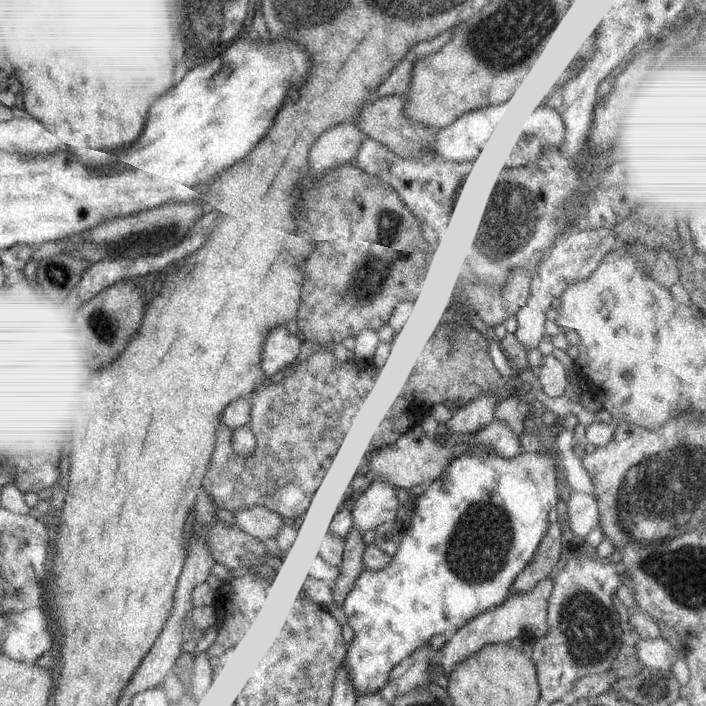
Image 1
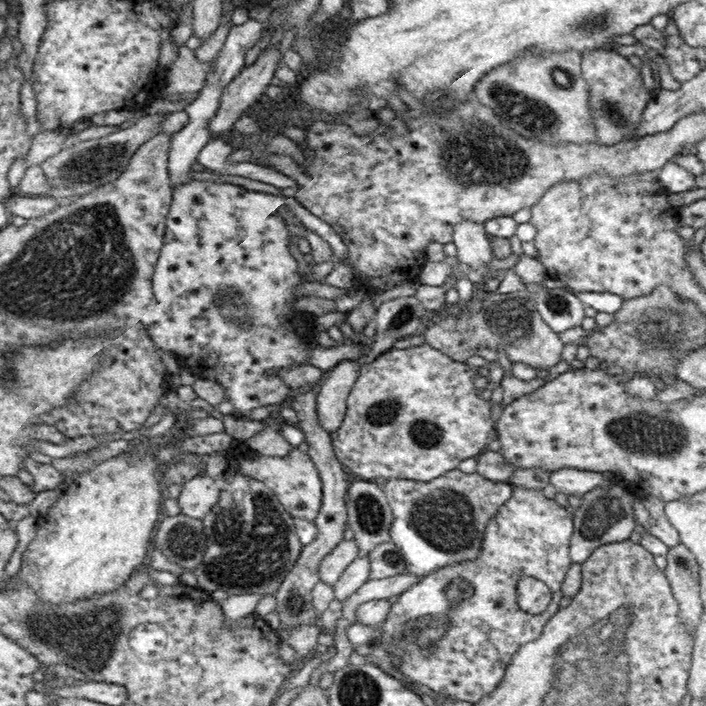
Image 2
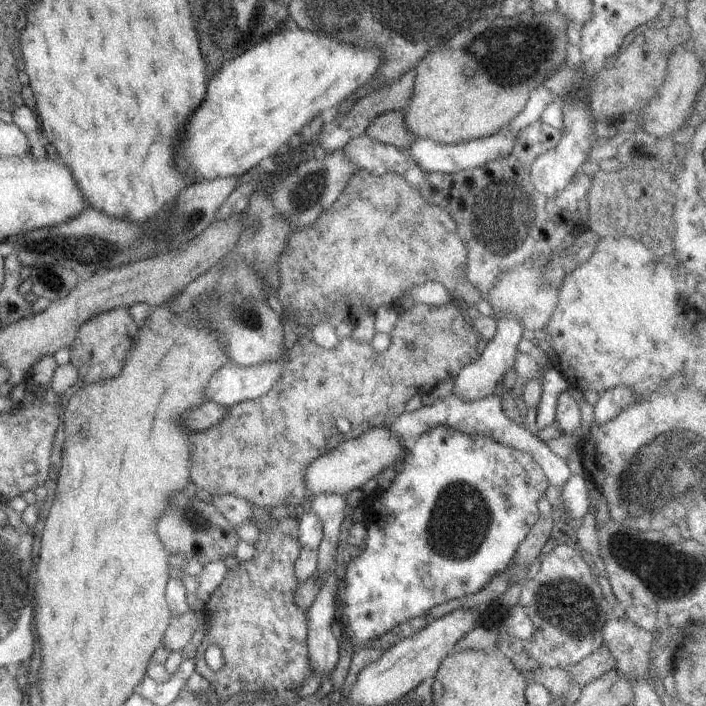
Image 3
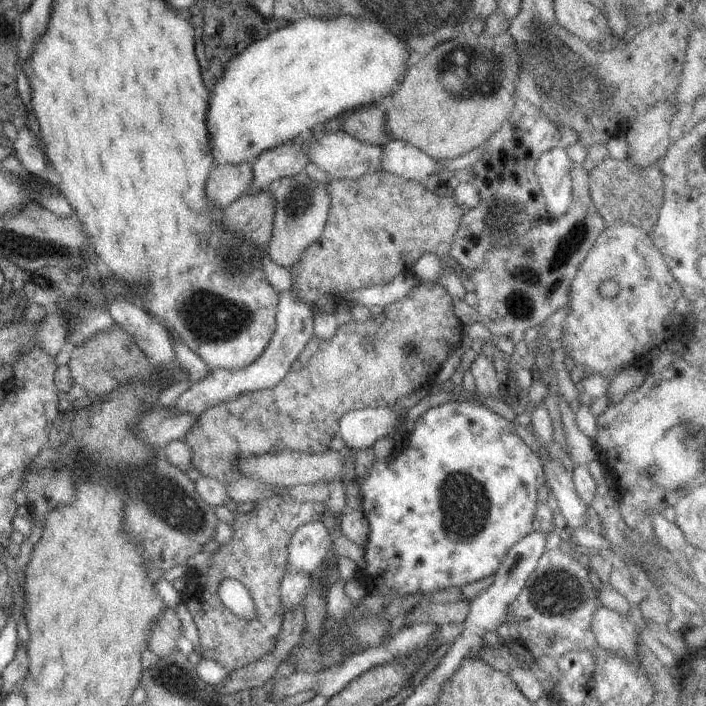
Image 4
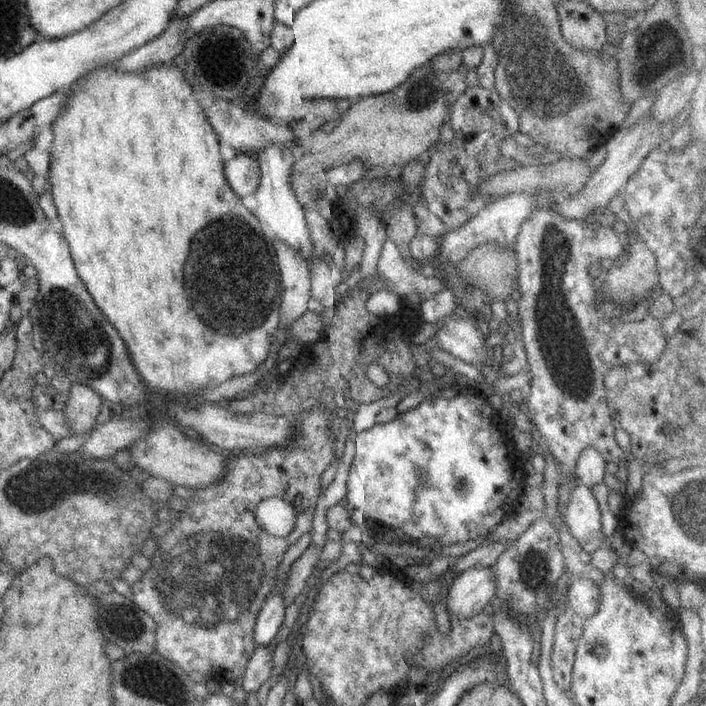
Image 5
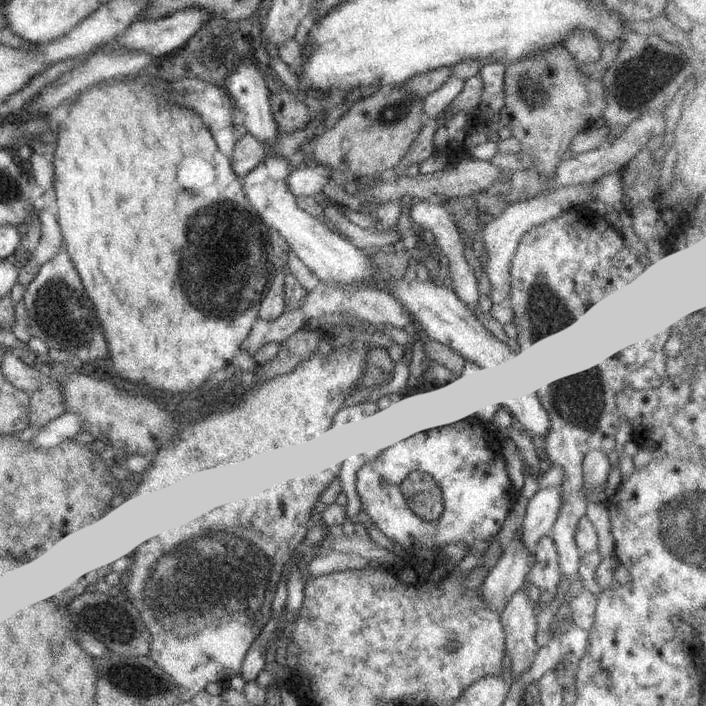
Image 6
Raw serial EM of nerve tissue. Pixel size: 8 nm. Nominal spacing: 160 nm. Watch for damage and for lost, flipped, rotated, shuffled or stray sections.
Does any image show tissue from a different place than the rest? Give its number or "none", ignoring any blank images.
2

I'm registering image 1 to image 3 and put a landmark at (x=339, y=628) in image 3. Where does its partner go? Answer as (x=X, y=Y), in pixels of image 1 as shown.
(x=361, y=639)

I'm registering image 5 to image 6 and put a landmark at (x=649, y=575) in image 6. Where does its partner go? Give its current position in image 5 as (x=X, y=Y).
(x=641, y=553)

